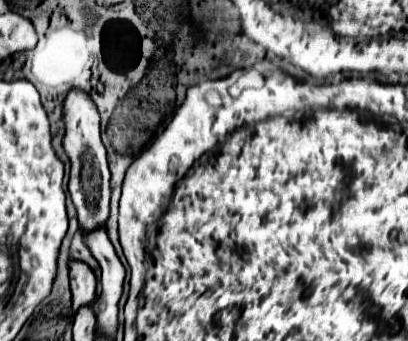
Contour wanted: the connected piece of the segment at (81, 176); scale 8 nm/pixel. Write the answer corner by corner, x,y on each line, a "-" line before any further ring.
70,91
64,101
64,121
66,133
62,143
72,163
68,191
78,211
80,229
84,233
92,233
100,227
106,227
110,215
110,171
106,161
106,149
100,141
100,117
88,95

